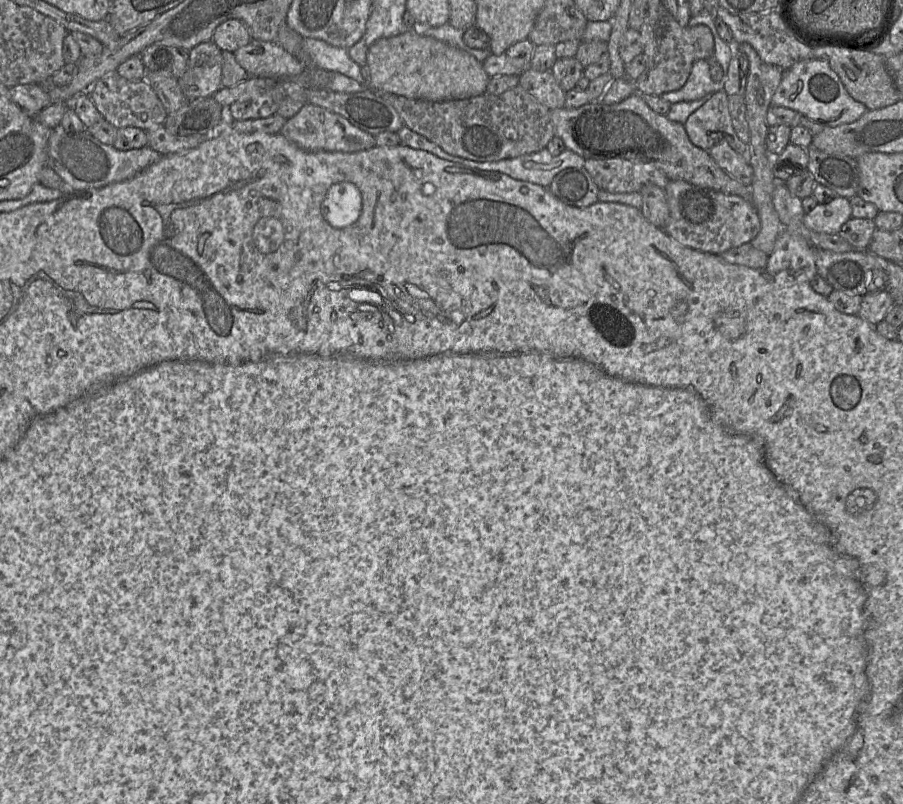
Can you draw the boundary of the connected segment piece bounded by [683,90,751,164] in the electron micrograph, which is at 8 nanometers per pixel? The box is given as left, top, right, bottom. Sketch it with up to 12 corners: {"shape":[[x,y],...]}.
{"shape":[[720,90],[683,124],[708,151],[726,140],[750,164],[751,147],[737,136]]}

